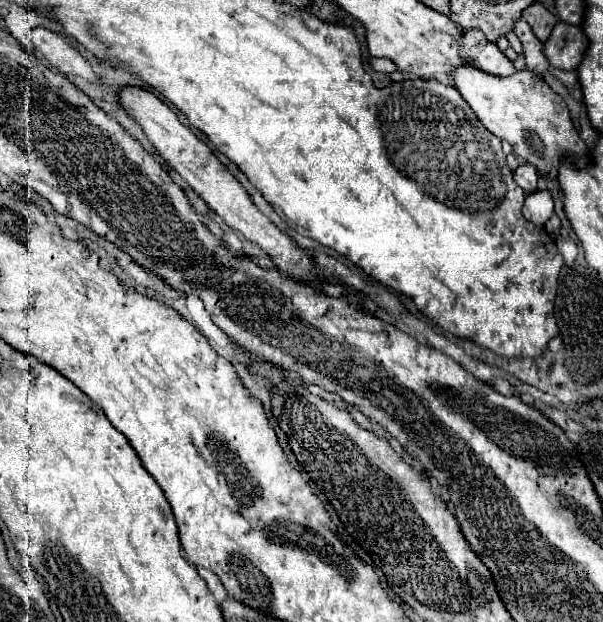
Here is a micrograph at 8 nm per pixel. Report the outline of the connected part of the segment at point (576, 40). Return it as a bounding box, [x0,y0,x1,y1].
[543,22,587,70]

